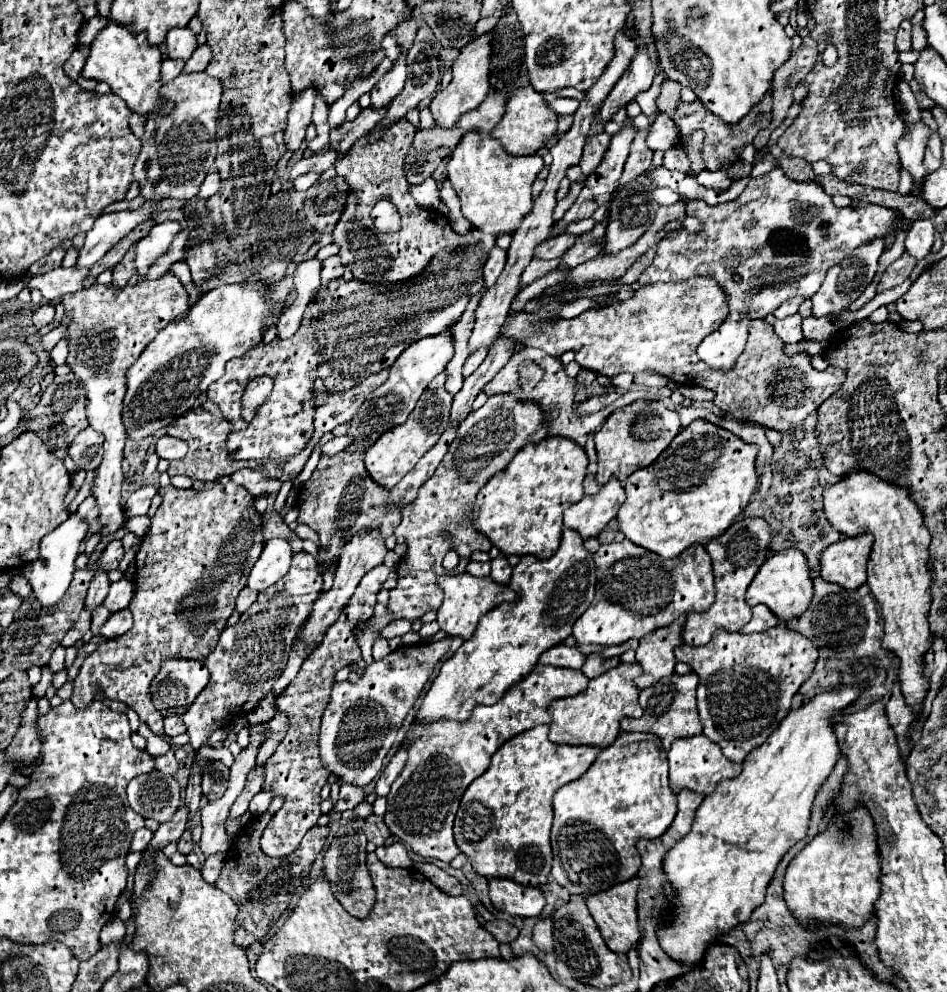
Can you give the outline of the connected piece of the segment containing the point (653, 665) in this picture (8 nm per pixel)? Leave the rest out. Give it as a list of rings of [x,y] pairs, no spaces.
[[[679,616],[669,626],[657,628],[655,632],[643,636],[637,648],[637,662],[641,664],[643,674],[633,680],[637,688],[647,688],[663,676],[671,676],[675,672],[677,660],[673,650],[681,644],[683,624],[685,616]]]

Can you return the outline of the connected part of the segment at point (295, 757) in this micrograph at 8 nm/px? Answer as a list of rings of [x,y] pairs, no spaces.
[[[383,564],[363,576],[355,594],[351,596],[349,606],[343,610],[343,616],[339,616],[339,620],[327,630],[321,646],[303,662],[299,678],[283,692],[283,696],[279,696],[277,706],[281,712],[287,712],[289,730],[283,742],[277,746],[275,754],[265,762],[265,790],[271,790],[275,796],[285,796],[283,808],[273,816],[261,836],[261,850],[271,858],[289,856],[299,846],[305,832],[313,828],[321,818],[321,788],[327,784],[327,778],[331,774],[319,758],[317,738],[321,716],[331,700],[331,684],[335,684],[335,674],[347,664],[365,666],[355,636],[351,636],[351,624],[359,624],[359,620],[367,622],[373,616],[379,586],[383,586],[387,576],[389,568]]]

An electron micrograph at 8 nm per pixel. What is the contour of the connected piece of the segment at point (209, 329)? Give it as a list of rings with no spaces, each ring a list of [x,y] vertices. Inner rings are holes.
[[[223,284],[215,290],[209,290],[199,298],[199,302],[191,308],[189,316],[167,324],[155,340],[143,350],[139,360],[127,370],[125,374],[125,384],[127,384],[127,394],[123,400],[123,426],[125,432],[131,440],[143,440],[147,436],[153,436],[157,430],[167,428],[175,416],[183,416],[189,412],[199,394],[207,392],[207,388],[219,380],[225,374],[225,364],[235,358],[243,356],[251,346],[259,344],[263,338],[263,328],[267,324],[275,324],[279,312],[271,310],[269,304],[263,298],[267,284]]]

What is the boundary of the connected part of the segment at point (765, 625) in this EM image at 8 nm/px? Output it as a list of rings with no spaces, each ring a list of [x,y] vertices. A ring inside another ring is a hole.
[[[759,604],[759,606],[755,606],[755,608],[753,608],[753,618],[751,618],[751,622],[749,622],[749,624],[745,624],[739,632],[741,632],[741,634],[765,632],[765,630],[769,630],[769,628],[777,626],[777,624],[779,624],[779,618],[777,618],[777,616],[775,616],[767,606]]]

